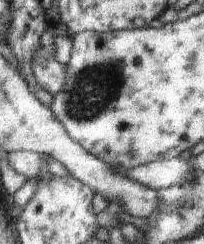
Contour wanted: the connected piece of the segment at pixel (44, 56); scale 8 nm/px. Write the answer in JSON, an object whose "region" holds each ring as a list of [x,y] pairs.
{"region":[[[41,46],[32,58],[34,80],[51,95],[58,94],[65,82],[65,64],[55,60],[47,48]]]}

